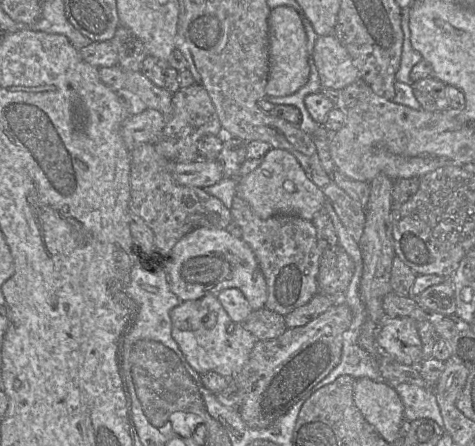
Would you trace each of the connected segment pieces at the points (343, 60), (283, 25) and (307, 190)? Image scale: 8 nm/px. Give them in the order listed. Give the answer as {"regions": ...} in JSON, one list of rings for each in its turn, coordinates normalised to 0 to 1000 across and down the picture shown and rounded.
{"regions":[[[[703,76],[667,83],[657,128],[678,195],[720,204],[758,175],[741,128]]],[[[585,13],[571,20],[566,36],[566,168],[558,195],[560,213],[594,217],[619,211],[646,186],[651,166],[646,85],[629,31],[608,13]]],[[[575,330],[537,381],[499,401],[497,439],[518,451],[552,491],[617,482],[657,496],[663,480],[682,471],[686,453],[682,433],[646,395],[625,357],[602,336]]]]}

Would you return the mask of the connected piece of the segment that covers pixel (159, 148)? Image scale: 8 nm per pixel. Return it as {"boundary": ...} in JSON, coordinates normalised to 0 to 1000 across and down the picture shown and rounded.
{"boundary":[[[417,186],[383,197],[362,215],[360,249],[339,303],[324,316],[328,341],[368,365],[406,363],[419,354],[415,323],[432,303],[469,305],[467,283],[455,244],[434,200]]]}

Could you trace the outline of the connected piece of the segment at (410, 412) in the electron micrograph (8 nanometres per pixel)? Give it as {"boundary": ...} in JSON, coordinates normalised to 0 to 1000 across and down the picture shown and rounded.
{"boundary":[[[838,859],[827,868],[848,904],[855,946],[897,937],[933,960],[914,868],[888,870],[859,859]]]}

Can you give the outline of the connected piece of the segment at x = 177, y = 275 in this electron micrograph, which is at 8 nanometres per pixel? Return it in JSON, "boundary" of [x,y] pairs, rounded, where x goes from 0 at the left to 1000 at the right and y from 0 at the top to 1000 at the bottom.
{"boundary":[[[415,511],[383,531],[354,578],[337,576],[335,601],[347,608],[360,652],[385,675],[455,661],[482,646],[503,648],[531,697],[558,688],[562,637],[526,554],[476,513]]]}

